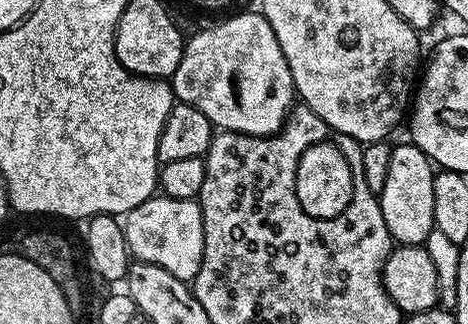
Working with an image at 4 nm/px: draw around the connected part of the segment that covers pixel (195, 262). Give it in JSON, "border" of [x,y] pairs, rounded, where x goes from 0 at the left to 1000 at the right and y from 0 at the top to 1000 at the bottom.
{"border":[[[350,596],[329,599],[306,633],[288,633],[288,645],[267,654],[263,698],[278,790],[291,809],[340,818],[365,855],[410,877],[429,827],[438,765],[429,633],[419,611],[376,614]]]}

